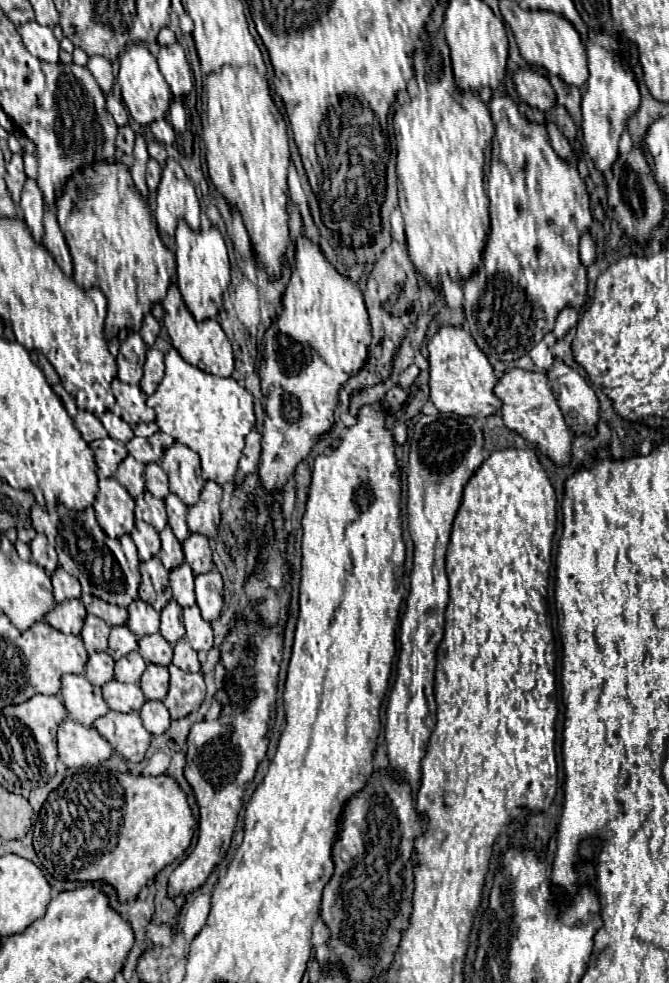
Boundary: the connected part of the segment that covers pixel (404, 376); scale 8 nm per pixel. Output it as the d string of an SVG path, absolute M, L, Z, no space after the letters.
M410 365L402 372L399 378L399 386L402 388L410 387L420 373L420 369L415 365Z

